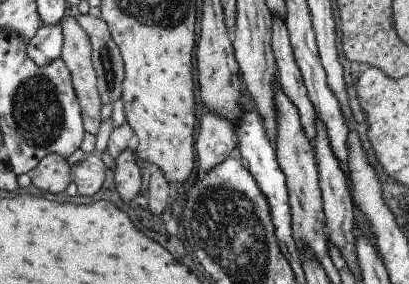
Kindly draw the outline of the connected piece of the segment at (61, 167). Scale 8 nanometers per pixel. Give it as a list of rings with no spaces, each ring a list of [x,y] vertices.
[[[49,153],[30,171],[31,183],[42,191],[60,193],[71,181],[68,166],[68,162],[60,154]]]

